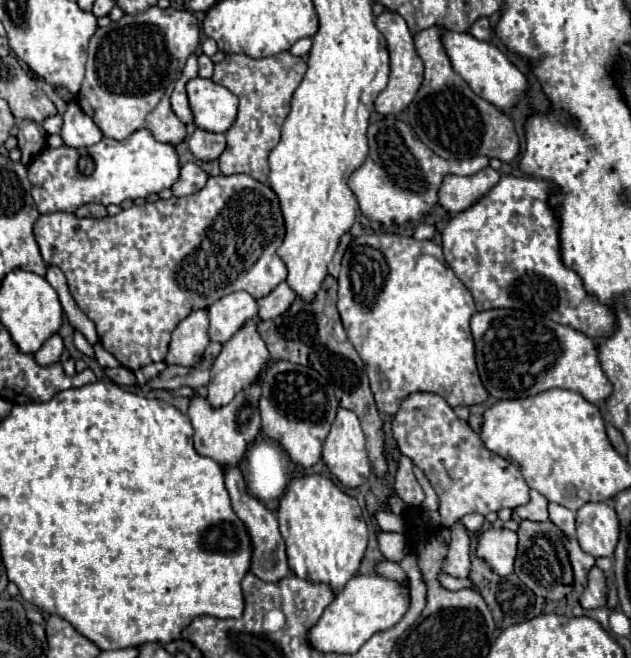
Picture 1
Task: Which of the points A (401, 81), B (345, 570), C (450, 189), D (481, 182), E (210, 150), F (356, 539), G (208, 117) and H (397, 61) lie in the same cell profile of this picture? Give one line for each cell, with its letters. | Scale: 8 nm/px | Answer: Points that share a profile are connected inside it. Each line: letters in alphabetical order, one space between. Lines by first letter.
A H
B F
C D
E
G

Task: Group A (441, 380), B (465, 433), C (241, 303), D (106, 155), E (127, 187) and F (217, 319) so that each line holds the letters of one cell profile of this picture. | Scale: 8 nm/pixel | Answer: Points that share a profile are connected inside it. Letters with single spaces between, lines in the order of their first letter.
A
B
C F
D E

